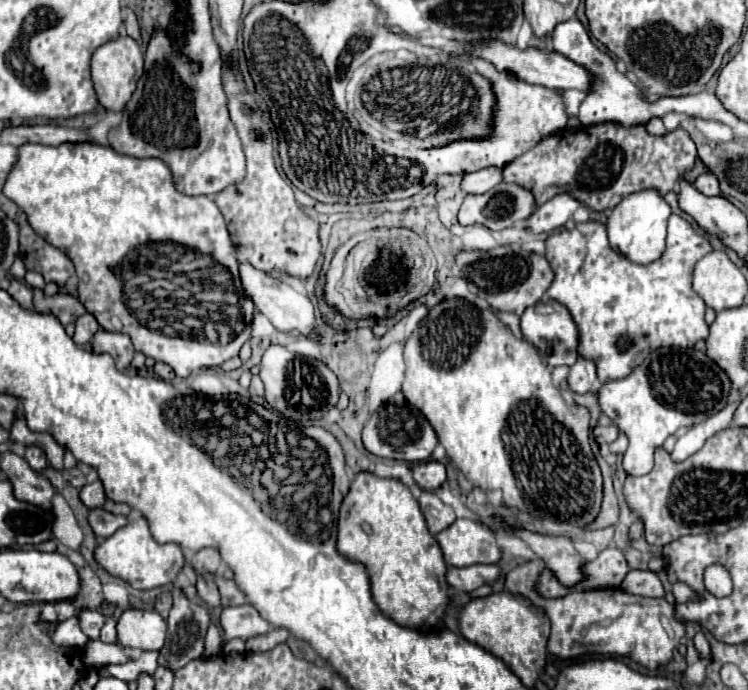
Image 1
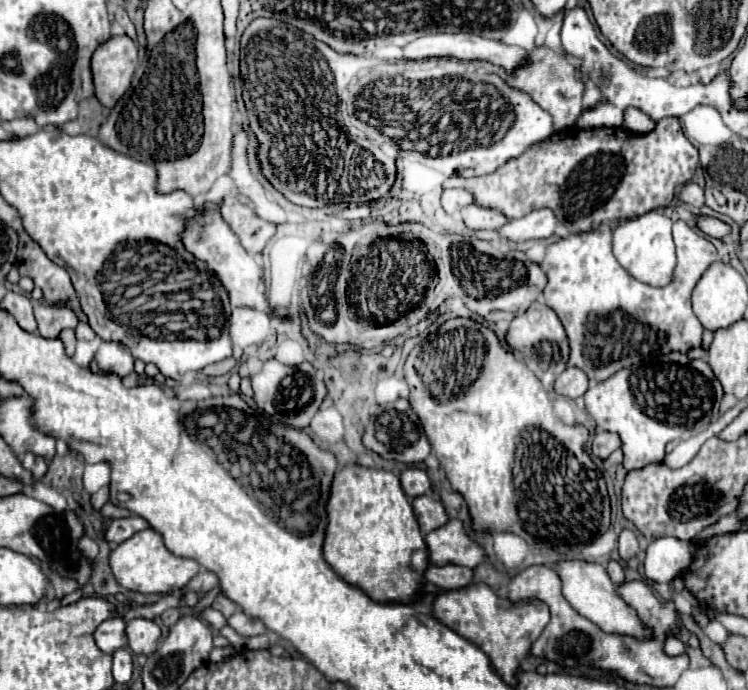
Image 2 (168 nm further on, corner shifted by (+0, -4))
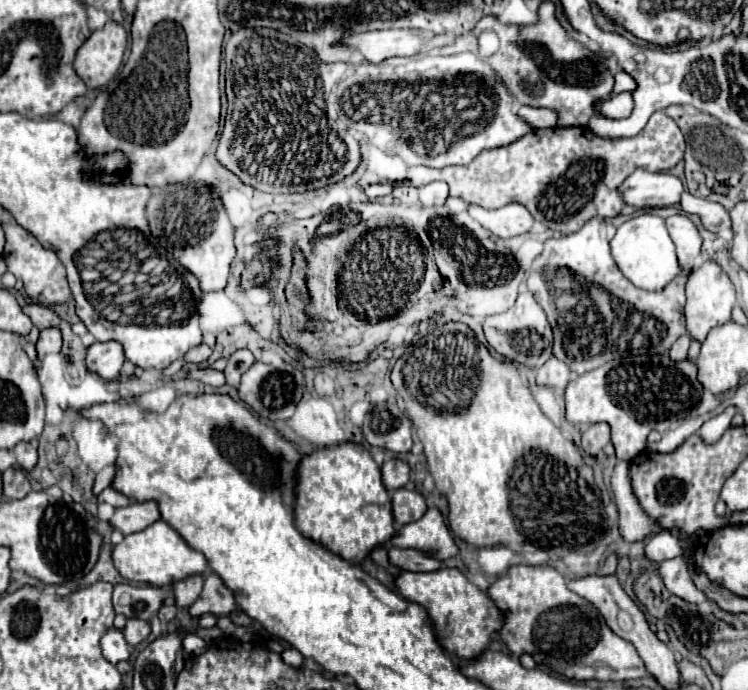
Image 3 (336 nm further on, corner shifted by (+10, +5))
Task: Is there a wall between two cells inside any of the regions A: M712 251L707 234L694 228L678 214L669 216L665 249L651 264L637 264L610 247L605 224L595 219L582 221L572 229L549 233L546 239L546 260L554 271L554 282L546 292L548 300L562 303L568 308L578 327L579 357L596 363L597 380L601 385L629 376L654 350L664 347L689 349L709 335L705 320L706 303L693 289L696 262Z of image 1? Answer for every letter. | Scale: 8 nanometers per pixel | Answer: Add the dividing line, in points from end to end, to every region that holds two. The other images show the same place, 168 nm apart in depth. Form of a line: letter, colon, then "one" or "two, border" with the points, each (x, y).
A: one

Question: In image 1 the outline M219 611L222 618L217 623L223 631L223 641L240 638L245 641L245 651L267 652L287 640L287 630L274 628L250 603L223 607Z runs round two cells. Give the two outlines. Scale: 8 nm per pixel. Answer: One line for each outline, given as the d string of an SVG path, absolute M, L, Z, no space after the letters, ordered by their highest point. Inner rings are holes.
M250 603L223 607L219 611L222 611L222 618L217 623L223 631L224 642L233 638L248 641L250 638L264 636L274 628Z
M273 628L271 632L264 636L257 636L256 638L250 638L245 641L245 651L249 652L267 652L272 650L275 646L280 643L285 643L287 640L287 630L283 628Z

